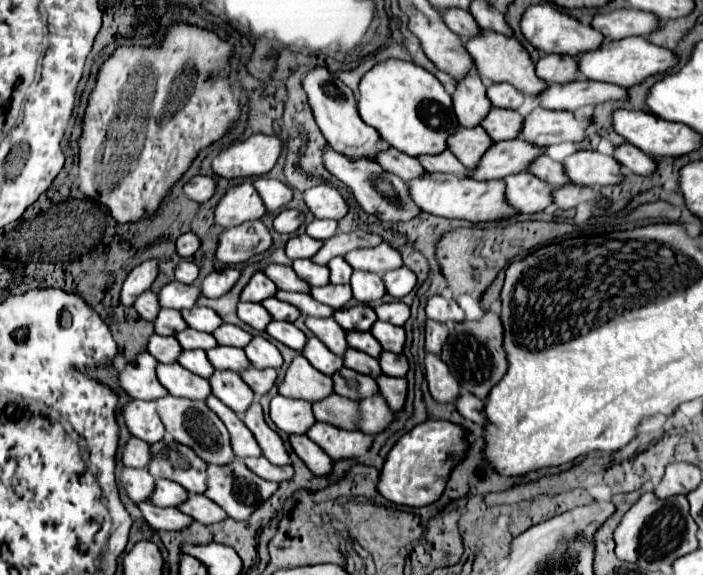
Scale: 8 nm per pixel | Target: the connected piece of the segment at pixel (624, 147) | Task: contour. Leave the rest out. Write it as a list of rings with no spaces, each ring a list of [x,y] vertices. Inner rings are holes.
[[[628,142],[616,146],[614,158],[618,158],[620,164],[622,164],[626,170],[634,172],[634,174],[648,176],[648,174],[652,174],[652,172],[656,170],[656,162],[654,162],[652,158],[648,158],[642,150],[638,150],[636,146],[632,146],[632,144],[628,144]]]

